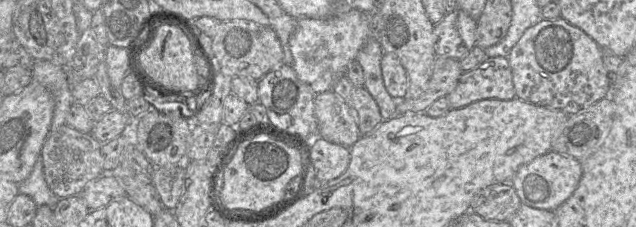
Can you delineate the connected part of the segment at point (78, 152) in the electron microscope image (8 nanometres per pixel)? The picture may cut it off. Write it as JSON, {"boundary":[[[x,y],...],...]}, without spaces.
{"boundary":[[[67,124],[50,131],[41,150],[43,173],[48,187],[59,198],[80,194],[85,185],[103,172],[102,143],[90,133],[83,133]]]}

